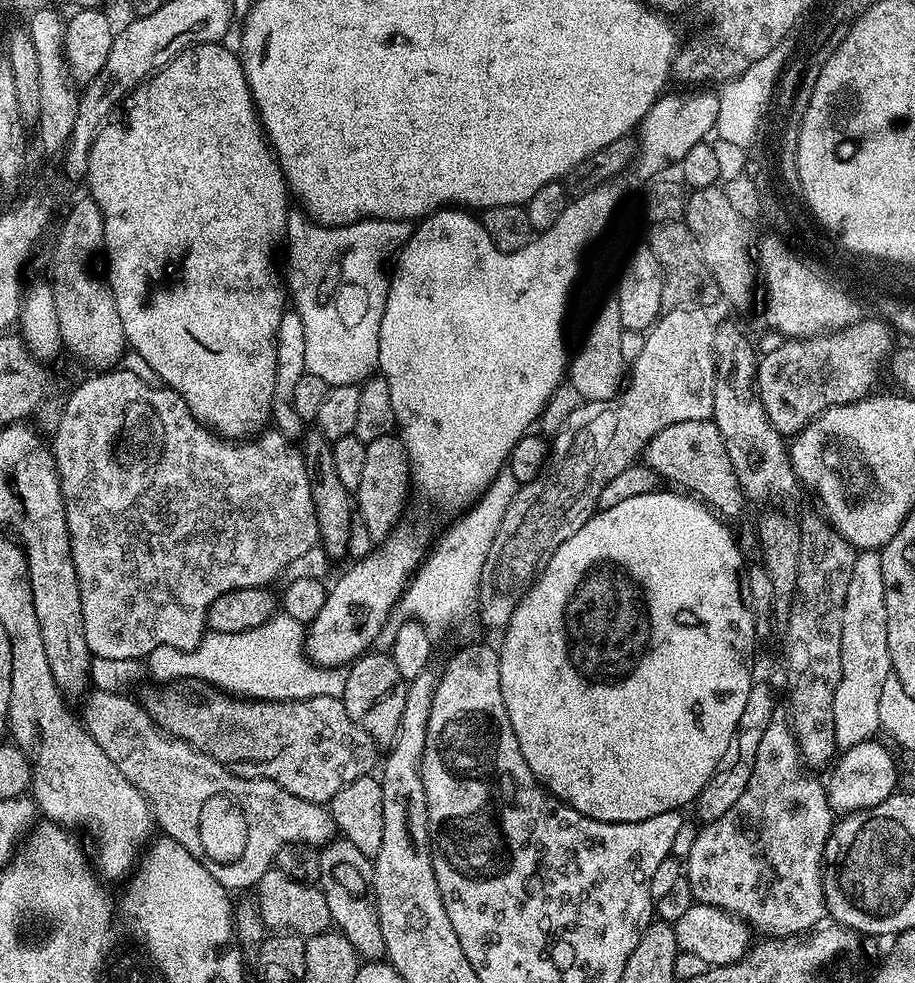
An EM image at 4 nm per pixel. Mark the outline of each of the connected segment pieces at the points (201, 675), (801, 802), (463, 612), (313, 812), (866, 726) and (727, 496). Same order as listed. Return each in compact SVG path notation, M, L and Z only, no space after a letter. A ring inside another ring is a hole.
M274 614L264 623L241 632L209 631L191 650L158 646L158 650L148 655L146 664L160 682L181 678L205 680L225 691L259 700L343 697L346 675L343 667L321 667L313 662L306 651L305 625L283 614Z
M780 718L773 719L772 723L766 726L766 734L762 734L762 743L758 745L758 758L754 758L754 774L750 774L750 782L746 782L746 790L742 790L742 798L730 806L717 820L709 820L703 825L704 829L692 840L688 848L688 864L686 860L686 878L690 882L692 899L698 904L709 904L715 908L721 908L729 912L731 916L737 916L748 925L749 929L756 928L764 938L779 938L781 936L798 936L815 929L820 919L826 916L826 901L824 898L824 847L828 836L834 827L834 813L828 801L828 790L823 783L815 780L815 775L806 771L802 763L800 749L792 735L792 729Z
M505 466L492 479L490 486L479 500L461 515L464 517L454 521L445 530L440 545L427 553L424 563L420 565L416 575L405 588L404 595L388 615L388 620L382 626L375 642L377 649L391 649L394 638L398 638L398 630L402 630L402 626L409 621L416 621L436 633L448 632L451 628L464 628L475 616L477 619L482 562L486 562L486 554L502 522L502 514L506 514L510 502L514 502L519 489L519 482Z
M93 691L87 697L88 717L82 720L89 734L102 746L102 754L110 758L122 770L126 782L133 784L148 799L148 807L154 813L155 823L163 835L171 837L194 858L204 861L206 870L214 874L221 886L229 890L251 889L273 867L278 850L287 844L311 844L324 846L337 835L331 811L323 804L315 804L306 798L295 796L280 788L274 780L248 780L236 776L213 756L198 751L185 740L177 740L152 723L152 715L143 703L123 696L123 691Z
M860 550L856 553L842 610L841 656L841 681L834 695L834 731L837 749L843 750L877 735L881 727L878 702L881 701L882 684L893 673L886 638L886 598L879 551Z
M692 419L666 427L648 443L644 458L648 467L665 481L676 482L677 487L696 495L723 517L738 515L746 505L745 494L730 462L721 431L712 419Z

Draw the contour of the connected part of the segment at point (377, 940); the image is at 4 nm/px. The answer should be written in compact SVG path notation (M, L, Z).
M343 838L331 841L320 852L319 889L330 906L332 924L354 946L357 956L364 962L380 962L386 957L386 942L382 938L382 922L378 918L373 861L354 842Z

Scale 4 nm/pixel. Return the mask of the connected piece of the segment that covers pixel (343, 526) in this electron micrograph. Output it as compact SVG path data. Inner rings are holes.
M318 430L305 431L302 437L302 455L306 478L310 482L310 494L314 498L314 514L318 518L319 547L330 558L344 556L348 552L348 543L352 540L352 520L354 524L354 494L342 486L338 479L338 470L334 466L332 441L326 439Z

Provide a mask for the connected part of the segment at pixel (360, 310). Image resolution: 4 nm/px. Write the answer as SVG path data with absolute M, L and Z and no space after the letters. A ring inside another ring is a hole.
M289 211L286 288L290 293L291 307L298 318L302 318L302 327L306 330L307 372L322 378L322 382L329 386L335 386L359 385L379 369L378 334L390 283L386 272L384 276L384 267L387 264L389 267L390 261L412 237L413 231L413 225L406 220L359 220L357 224L343 224L340 228L325 228L309 219L303 211Z

